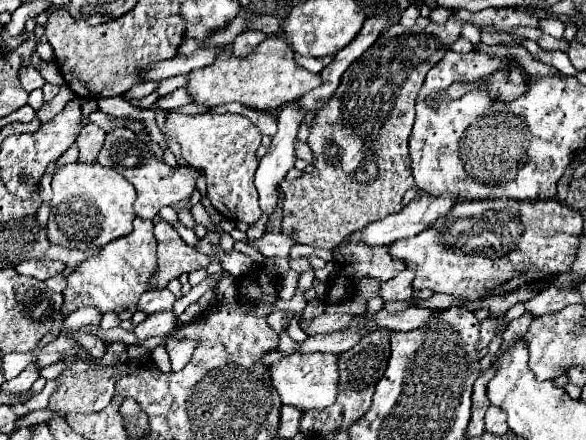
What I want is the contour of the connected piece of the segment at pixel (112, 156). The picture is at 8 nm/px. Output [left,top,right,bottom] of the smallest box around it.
[96,127,200,219]

